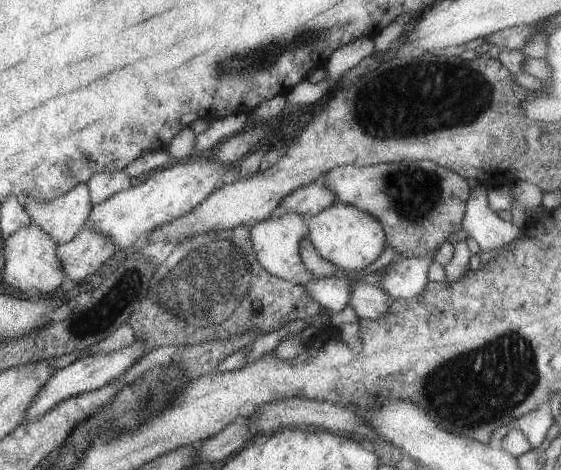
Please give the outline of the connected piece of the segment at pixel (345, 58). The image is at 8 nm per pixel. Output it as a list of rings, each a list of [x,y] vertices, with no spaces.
[[[361,36],[355,41],[336,49],[325,65],[328,77],[333,84],[337,83],[347,69],[355,67],[362,59],[373,55],[375,51],[374,38],[372,36]]]

